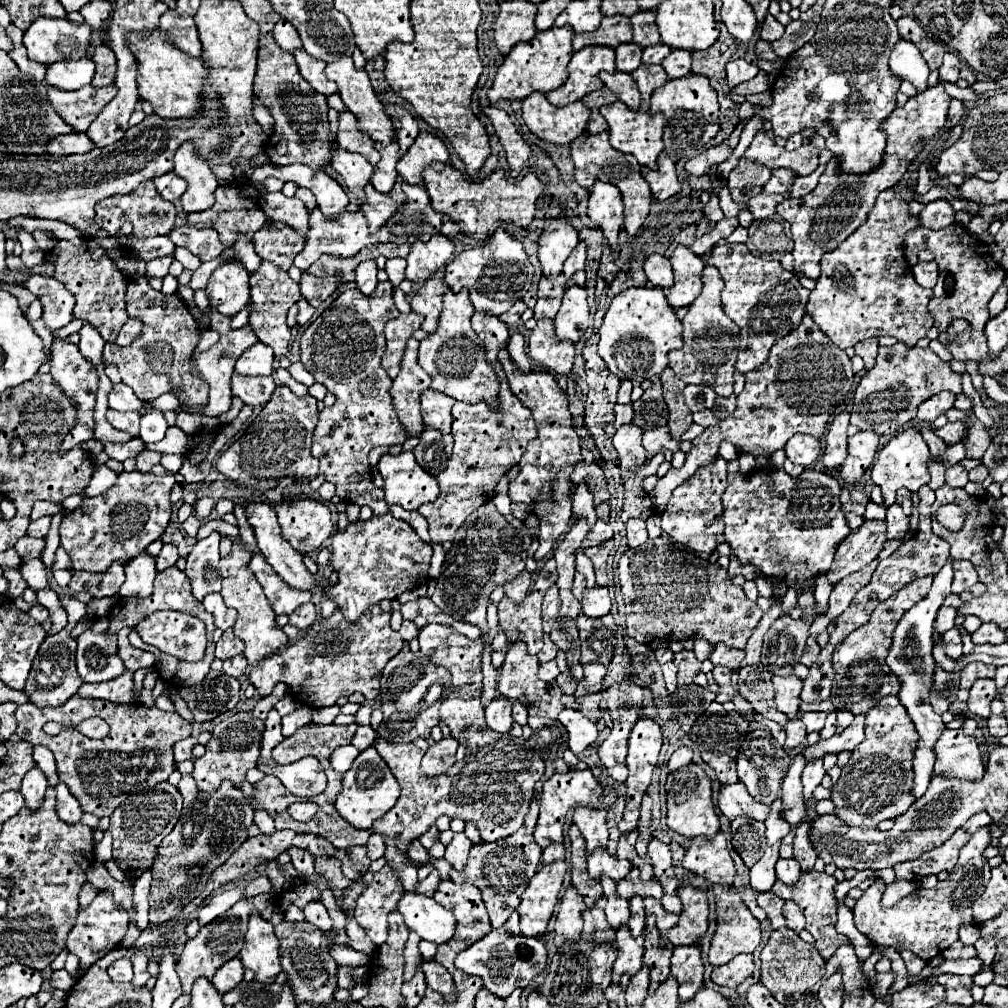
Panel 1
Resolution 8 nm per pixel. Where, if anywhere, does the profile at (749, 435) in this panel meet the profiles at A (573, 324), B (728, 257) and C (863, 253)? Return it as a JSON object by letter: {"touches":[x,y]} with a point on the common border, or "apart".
{"A":"apart","B":{"touches":[772,346]},"C":{"touches":[823,332]}}

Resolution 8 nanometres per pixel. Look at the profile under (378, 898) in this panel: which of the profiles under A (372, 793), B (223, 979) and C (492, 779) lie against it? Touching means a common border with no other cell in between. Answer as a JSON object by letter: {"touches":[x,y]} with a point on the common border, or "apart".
{"A":"apart","B":"apart","C":{"touches":[397,875]}}

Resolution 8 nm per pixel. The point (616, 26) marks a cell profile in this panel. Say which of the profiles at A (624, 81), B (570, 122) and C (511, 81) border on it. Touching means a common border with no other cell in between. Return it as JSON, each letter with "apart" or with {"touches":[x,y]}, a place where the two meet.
{"A":"apart","B":"apart","C":{"touches":[571,43]}}

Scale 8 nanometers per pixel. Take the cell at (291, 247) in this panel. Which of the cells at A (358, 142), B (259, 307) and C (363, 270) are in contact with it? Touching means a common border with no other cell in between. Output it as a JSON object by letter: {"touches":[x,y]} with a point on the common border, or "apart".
{"A":"apart","B":{"touches":[274,265]},"C":"apart"}

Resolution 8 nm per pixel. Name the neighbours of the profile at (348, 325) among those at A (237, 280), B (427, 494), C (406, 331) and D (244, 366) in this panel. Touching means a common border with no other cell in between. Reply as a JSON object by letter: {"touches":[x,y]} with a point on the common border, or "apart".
{"A":"apart","B":{"touches":[384,498]},"C":{"touches":[385,348]},"D":"apart"}

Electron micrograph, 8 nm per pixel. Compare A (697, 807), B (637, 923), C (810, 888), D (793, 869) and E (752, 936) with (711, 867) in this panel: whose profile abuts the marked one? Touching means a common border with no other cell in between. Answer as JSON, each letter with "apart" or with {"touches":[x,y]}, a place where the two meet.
{"A":{"touches":[704,837]},"B":"apart","C":"apart","D":"apart","E":{"touches":[721,884]}}

